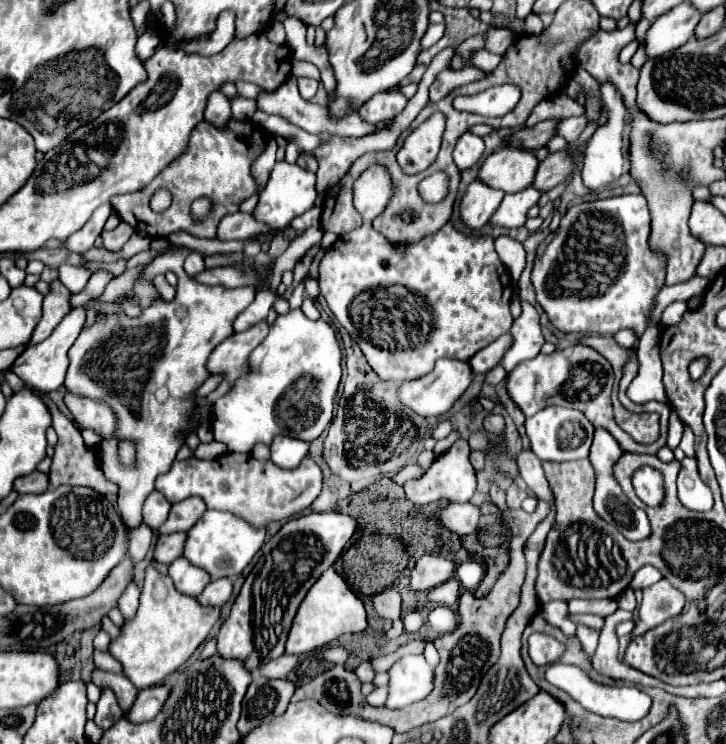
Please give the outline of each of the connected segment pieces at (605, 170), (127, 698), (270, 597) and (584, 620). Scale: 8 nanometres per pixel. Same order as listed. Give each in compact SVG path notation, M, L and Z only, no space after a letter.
M603 83L601 85L601 93L603 93L603 103L605 103L605 115L607 121L603 125L597 127L597 131L593 133L587 149L585 149L585 165L583 165L583 183L589 189L599 189L603 185L609 185L613 181L617 181L623 175L623 141L621 141L621 133L625 127L625 105L621 95L617 93L617 89L611 83Z
M93 669L91 671L91 683L95 683L101 691L111 689L123 711L127 711L137 697L135 685L131 685L131 681L127 677L117 675L117 673L107 673L107 671L101 671L101 669Z
M309 513L289 519L261 549L259 561L231 605L231 615L223 621L217 635L217 653L245 661L249 671L285 653L287 633L299 603L309 587L329 569L355 533L357 523L341 513Z
M569 613L569 619L575 625L585 625L585 627L595 629L595 631L601 631L603 629L603 617L597 617L597 615L571 615Z

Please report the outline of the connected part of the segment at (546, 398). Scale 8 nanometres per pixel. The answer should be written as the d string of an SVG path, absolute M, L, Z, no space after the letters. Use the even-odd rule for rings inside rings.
M577 343L573 347L567 347L563 351L553 351L551 355L537 355L535 359L527 361L525 369L523 365L517 367L513 373L509 373L507 377L507 389L513 397L513 401L523 409L523 413L527 417L535 415L537 411L541 411L547 405L563 405L563 407L575 407L579 409L595 427L603 427L607 429L617 441L619 445L629 451L629 453L657 453L657 449L661 449L667 441L667 419L669 419L669 407L665 403L657 403L657 401L649 401L643 405L637 405L633 401L627 399L627 387L633 381L637 369L625 365L623 367L623 379L621 379L621 391L619 391L619 399L621 403L629 409L629 411L655 411L661 417L661 435L659 441L653 441L651 445L639 445L637 441L631 441L631 437L627 437L627 433L623 433L623 429L615 423L613 419L613 407L611 407L611 387L613 387L613 369L611 363L597 353L595 349Z

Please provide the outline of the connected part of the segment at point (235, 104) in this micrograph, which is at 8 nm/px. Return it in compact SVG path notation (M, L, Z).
M237 97L237 99L231 101L231 109L233 109L233 119L235 121L251 121L255 111L257 111L257 105L251 99Z

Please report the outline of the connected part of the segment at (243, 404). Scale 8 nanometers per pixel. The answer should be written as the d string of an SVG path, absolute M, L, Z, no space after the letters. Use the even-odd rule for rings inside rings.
M293 309L287 315L277 317L269 335L255 347L255 351L251 351L251 367L251 373L247 373L247 377L239 377L231 393L213 403L211 431L217 441L223 441L229 451L251 453L255 443L271 445L273 435L279 433L301 441L313 441L325 431L333 419L333 399L341 379L341 347L329 323L323 319L307 319L301 309Z

